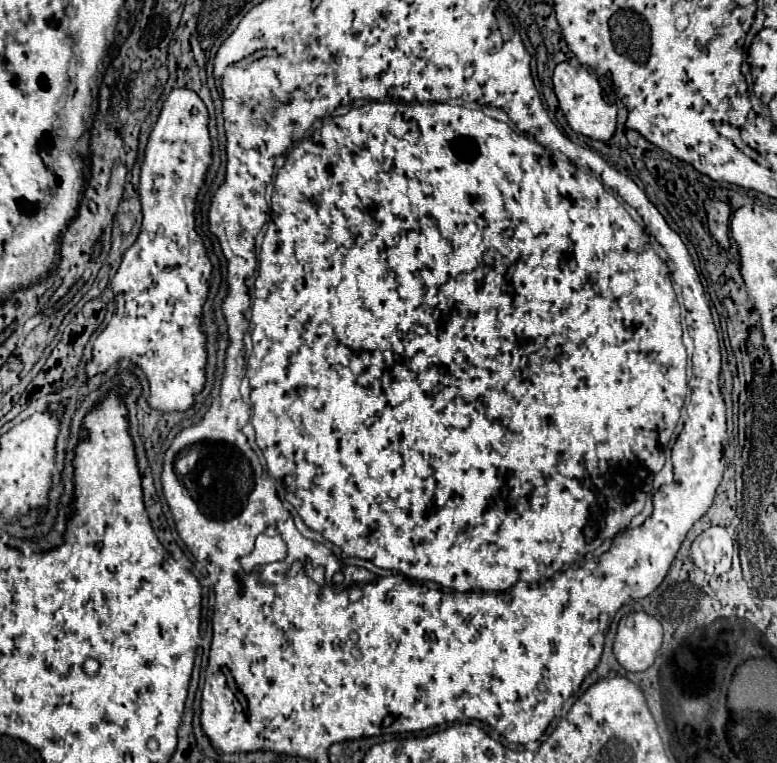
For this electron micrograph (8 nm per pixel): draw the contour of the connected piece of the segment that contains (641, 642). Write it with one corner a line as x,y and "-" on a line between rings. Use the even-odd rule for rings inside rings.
631,612
619,622
619,630
615,636
615,658
627,672
645,672
663,640
661,624
645,614
645,612

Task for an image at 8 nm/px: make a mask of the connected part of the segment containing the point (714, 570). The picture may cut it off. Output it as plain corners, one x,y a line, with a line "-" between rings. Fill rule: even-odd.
723,526
699,534
691,546
693,562
707,574
725,574
731,568
733,540

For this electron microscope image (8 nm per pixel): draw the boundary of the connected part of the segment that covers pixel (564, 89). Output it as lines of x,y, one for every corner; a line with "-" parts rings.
569,62
557,64
555,74
553,74
553,92
557,94
559,106
567,118
569,126
575,132
585,134
585,136
595,138
595,140
609,140
615,134
617,106
605,102
603,88
601,88
599,80
591,72
587,72
583,66
575,68

